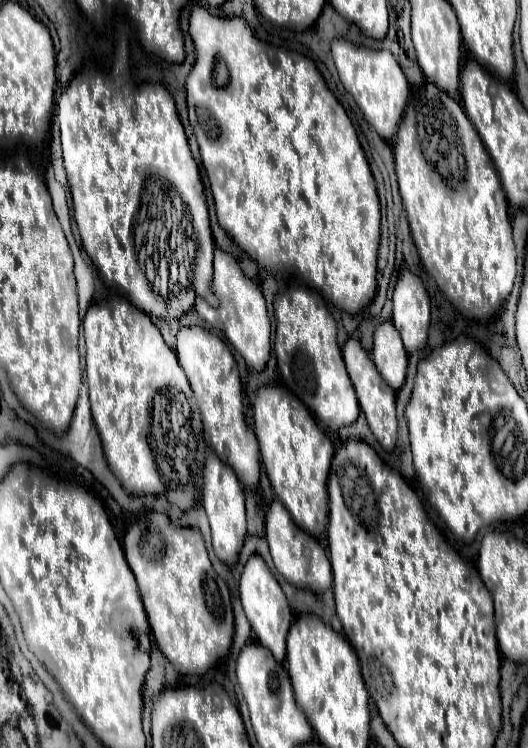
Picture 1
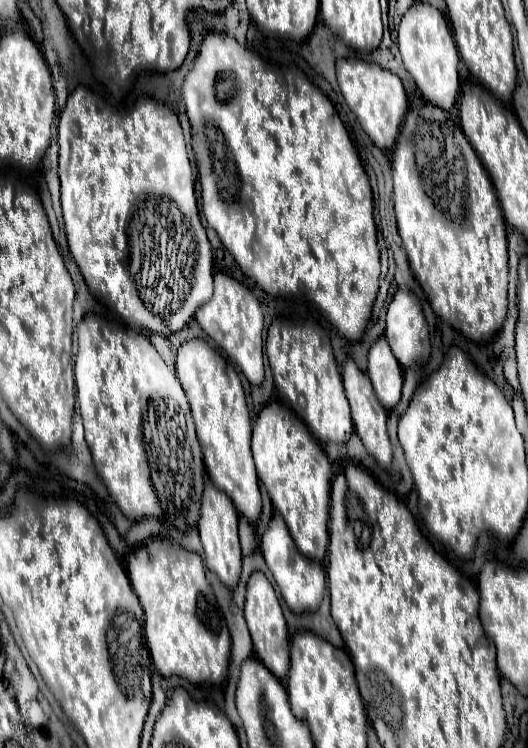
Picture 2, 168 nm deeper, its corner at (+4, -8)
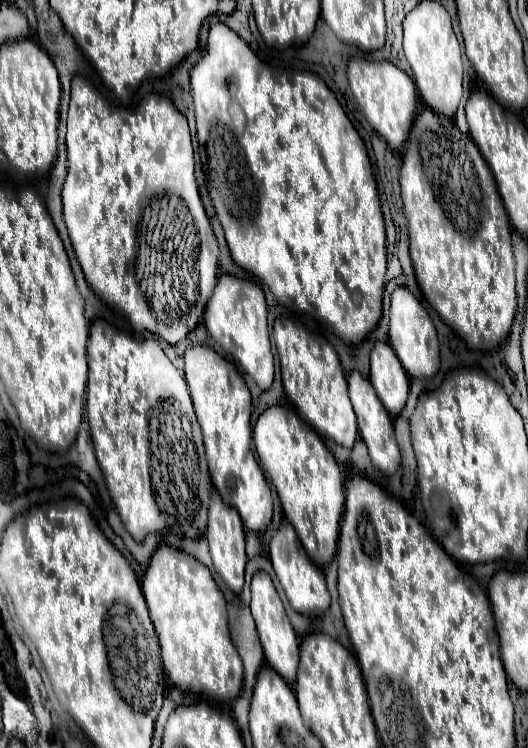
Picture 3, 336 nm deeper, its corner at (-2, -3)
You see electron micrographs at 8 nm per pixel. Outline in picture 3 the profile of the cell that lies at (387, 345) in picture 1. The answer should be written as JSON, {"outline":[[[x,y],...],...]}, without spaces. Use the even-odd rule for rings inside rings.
{"outline":[[[377,341],[371,351],[371,375],[369,375],[381,403],[389,411],[389,415],[399,415],[407,403],[409,377],[399,365],[399,357],[387,341]]]}

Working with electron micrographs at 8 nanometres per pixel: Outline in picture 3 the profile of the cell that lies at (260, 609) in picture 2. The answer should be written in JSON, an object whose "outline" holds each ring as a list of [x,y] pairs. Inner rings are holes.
{"outline":[[[257,571],[253,575],[253,581],[251,581],[251,613],[253,613],[253,619],[257,623],[257,631],[261,637],[261,645],[265,651],[267,665],[271,665],[287,683],[293,683],[295,673],[297,673],[297,665],[299,665],[299,643],[297,643],[295,631],[289,623],[289,617],[285,613],[285,607],[279,599],[279,593],[277,593],[269,573],[265,573],[265,571]]]}

